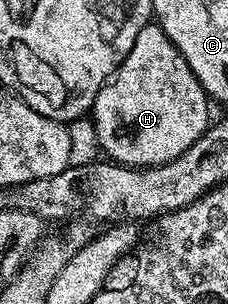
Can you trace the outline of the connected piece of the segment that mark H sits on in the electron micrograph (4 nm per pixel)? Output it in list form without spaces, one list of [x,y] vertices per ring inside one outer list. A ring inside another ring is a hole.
[[[149,22],[138,30],[130,54],[98,90],[90,119],[96,128],[99,151],[112,163],[158,168],[176,160],[208,129],[208,104],[210,98],[178,46],[166,38],[159,24]]]

